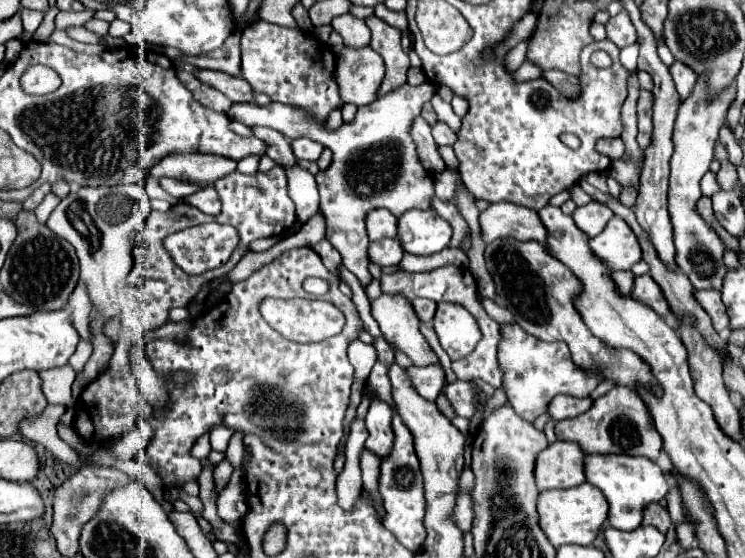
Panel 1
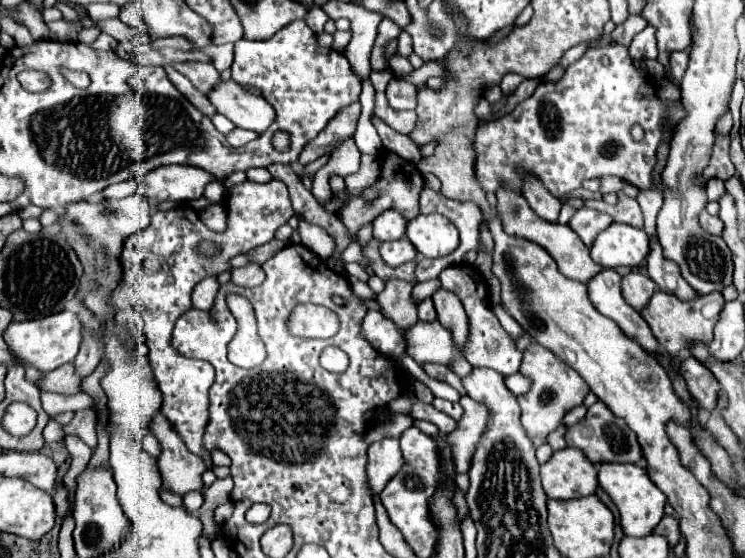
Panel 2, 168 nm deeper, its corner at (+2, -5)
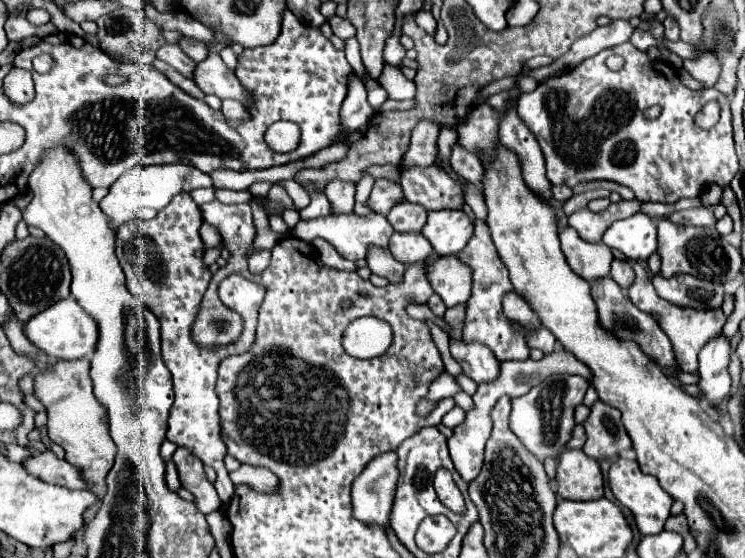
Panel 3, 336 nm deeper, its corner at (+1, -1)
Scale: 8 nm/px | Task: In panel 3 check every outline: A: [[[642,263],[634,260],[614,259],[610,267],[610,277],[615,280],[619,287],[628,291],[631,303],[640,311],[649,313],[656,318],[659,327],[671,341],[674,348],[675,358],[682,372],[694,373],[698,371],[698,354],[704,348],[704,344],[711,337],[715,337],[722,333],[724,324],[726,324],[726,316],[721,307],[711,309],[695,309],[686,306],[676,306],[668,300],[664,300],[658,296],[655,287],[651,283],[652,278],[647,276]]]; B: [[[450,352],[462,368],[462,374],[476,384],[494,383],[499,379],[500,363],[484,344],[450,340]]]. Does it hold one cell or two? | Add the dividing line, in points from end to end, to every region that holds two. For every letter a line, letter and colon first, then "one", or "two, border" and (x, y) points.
A: two, border (628, 260), (635, 274), (634, 282), (628, 288), (628, 291)
B: one

